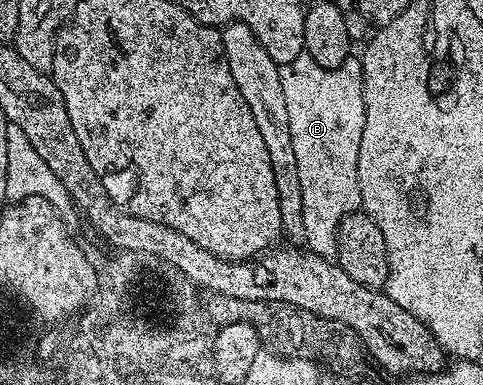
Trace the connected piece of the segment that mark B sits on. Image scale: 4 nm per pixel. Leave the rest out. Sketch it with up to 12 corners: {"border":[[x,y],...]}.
{"border":[[361,61],[280,65],[303,240],[337,254],[361,208]]}

